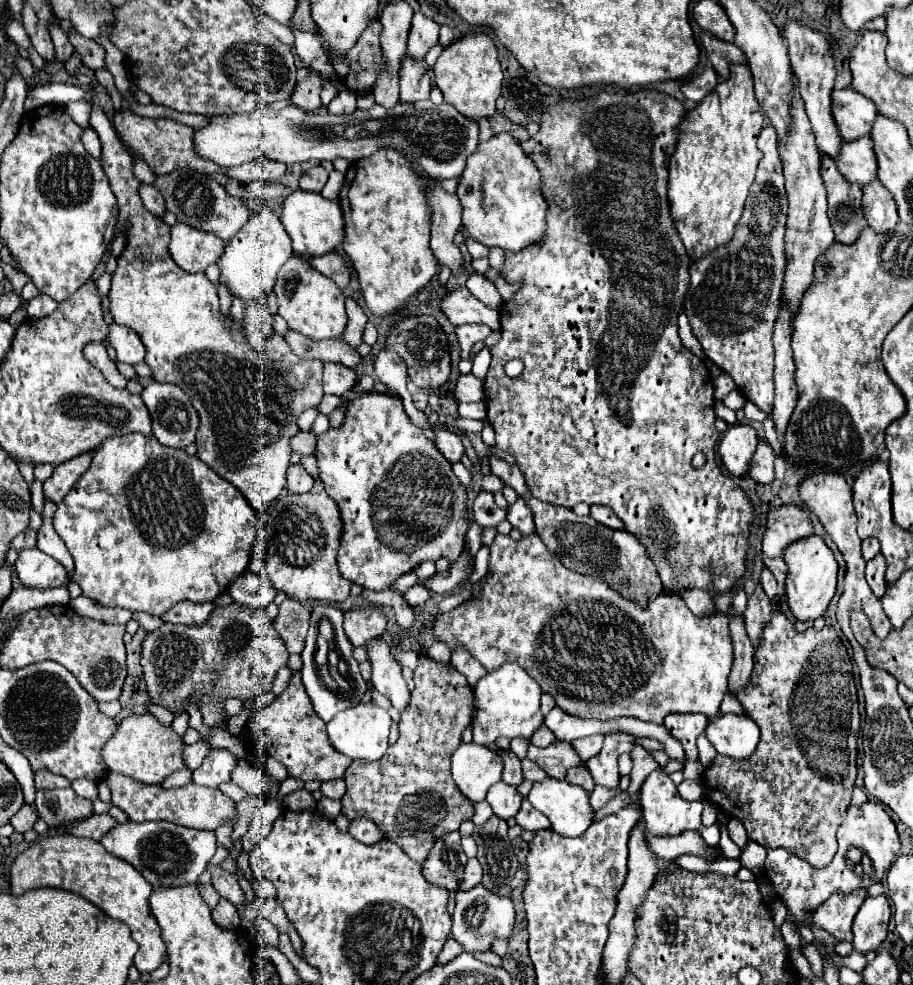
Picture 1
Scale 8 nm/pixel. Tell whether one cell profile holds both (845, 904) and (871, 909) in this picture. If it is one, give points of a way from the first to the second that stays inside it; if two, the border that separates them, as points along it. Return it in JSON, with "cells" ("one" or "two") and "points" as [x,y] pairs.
{"cells":"two","points":[[851,942],[853,941],[851,930],[853,920],[867,896]]}

